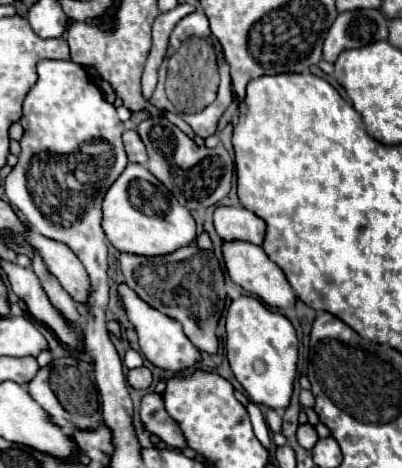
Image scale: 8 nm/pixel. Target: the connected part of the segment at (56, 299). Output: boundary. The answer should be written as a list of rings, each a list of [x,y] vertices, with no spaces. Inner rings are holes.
[[[35,252],[35,256],[33,256],[33,272],[39,276],[41,286],[43,286],[43,290],[47,292],[51,304],[53,304],[65,318],[69,318],[69,320],[79,320],[79,312],[77,312],[77,308],[75,308],[73,298],[61,288],[61,284],[57,282],[57,278],[45,268],[45,262],[41,260],[41,256],[39,256],[37,252]]]

